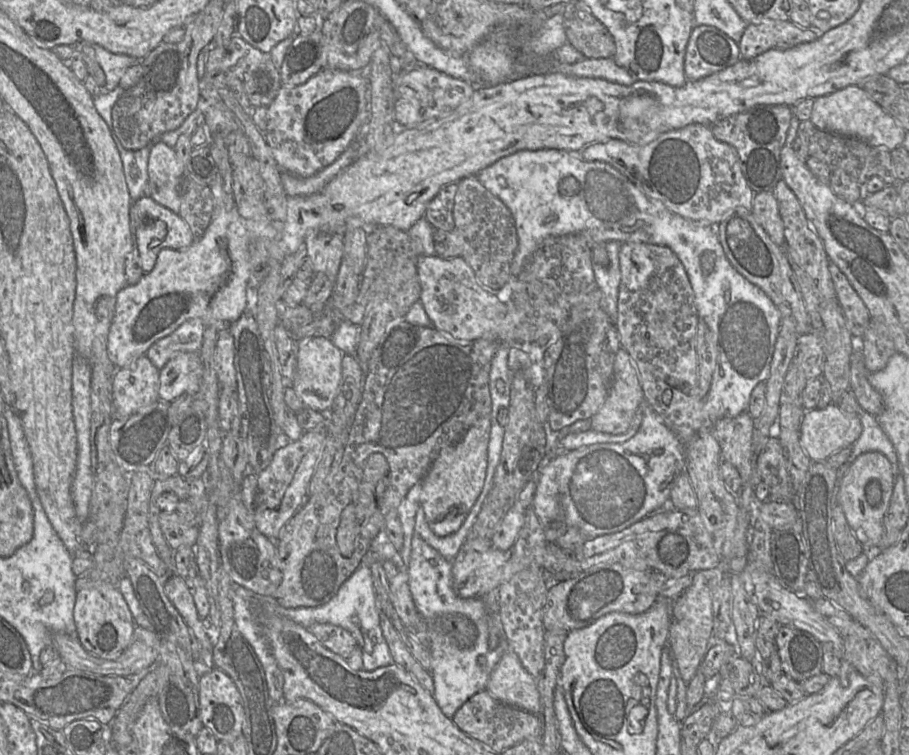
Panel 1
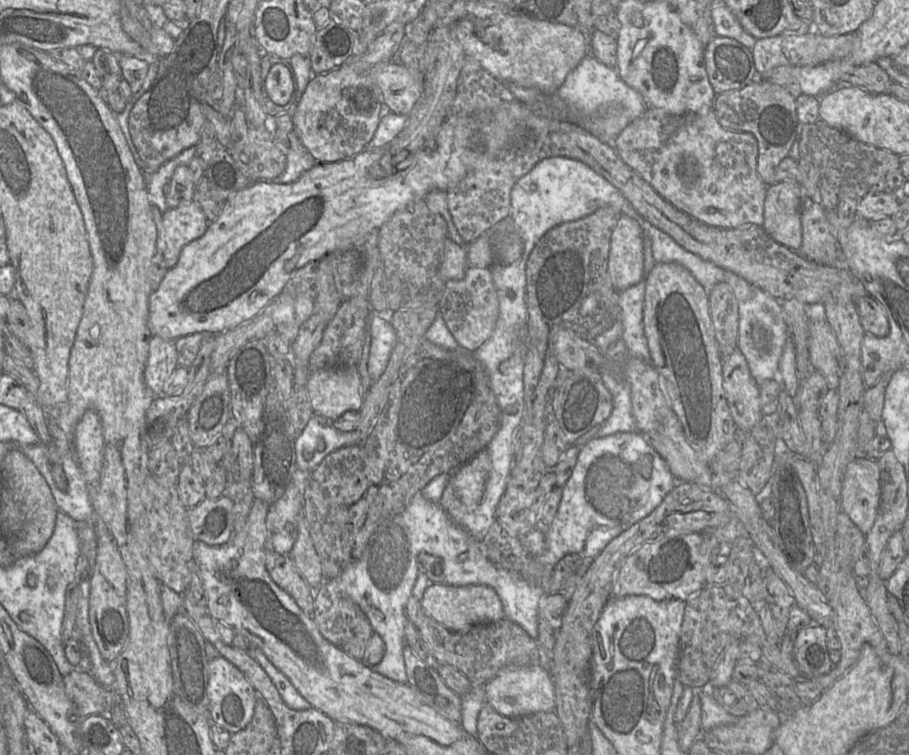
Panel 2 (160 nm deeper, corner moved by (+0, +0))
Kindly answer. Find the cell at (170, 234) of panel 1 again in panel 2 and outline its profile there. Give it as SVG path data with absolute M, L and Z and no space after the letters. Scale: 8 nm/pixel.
M193 201L163 212L166 250L164 262L171 269L178 262L181 250L203 236L210 224L202 209Z

